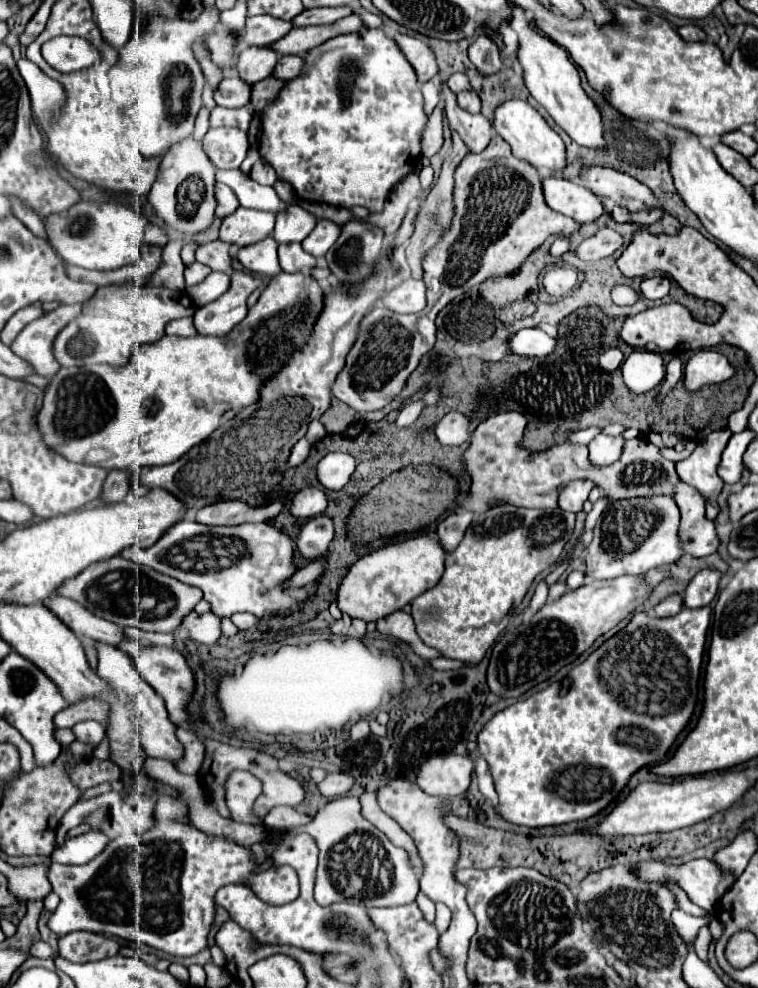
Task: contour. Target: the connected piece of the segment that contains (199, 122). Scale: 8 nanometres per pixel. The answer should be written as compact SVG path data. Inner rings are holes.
M202 106L198 116L196 116L196 122L194 122L194 136L196 136L196 140L202 140L202 136L206 134L206 130L208 130L208 116L210 116L210 110L206 106Z

